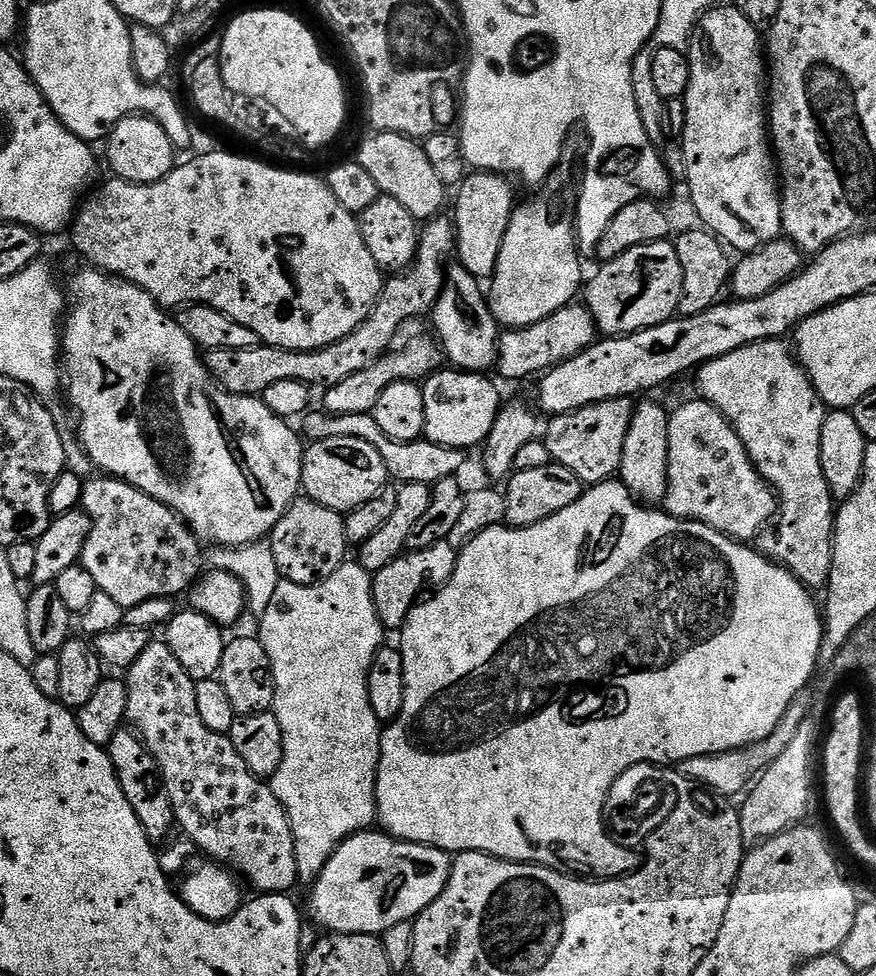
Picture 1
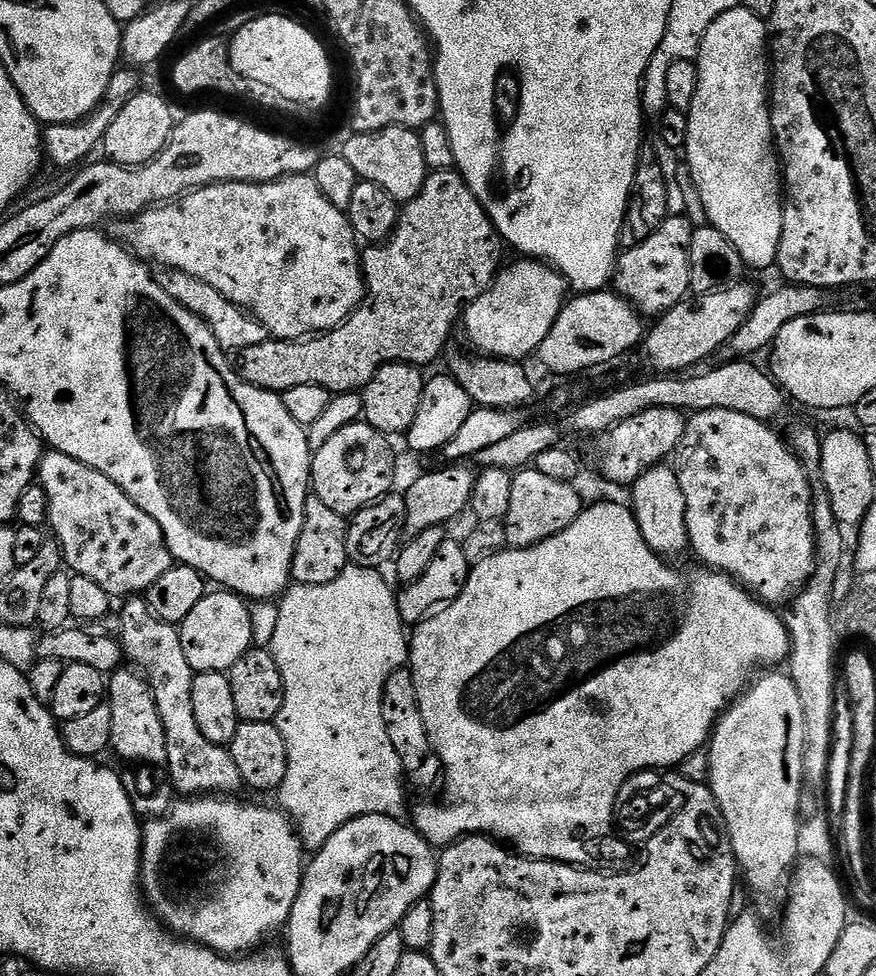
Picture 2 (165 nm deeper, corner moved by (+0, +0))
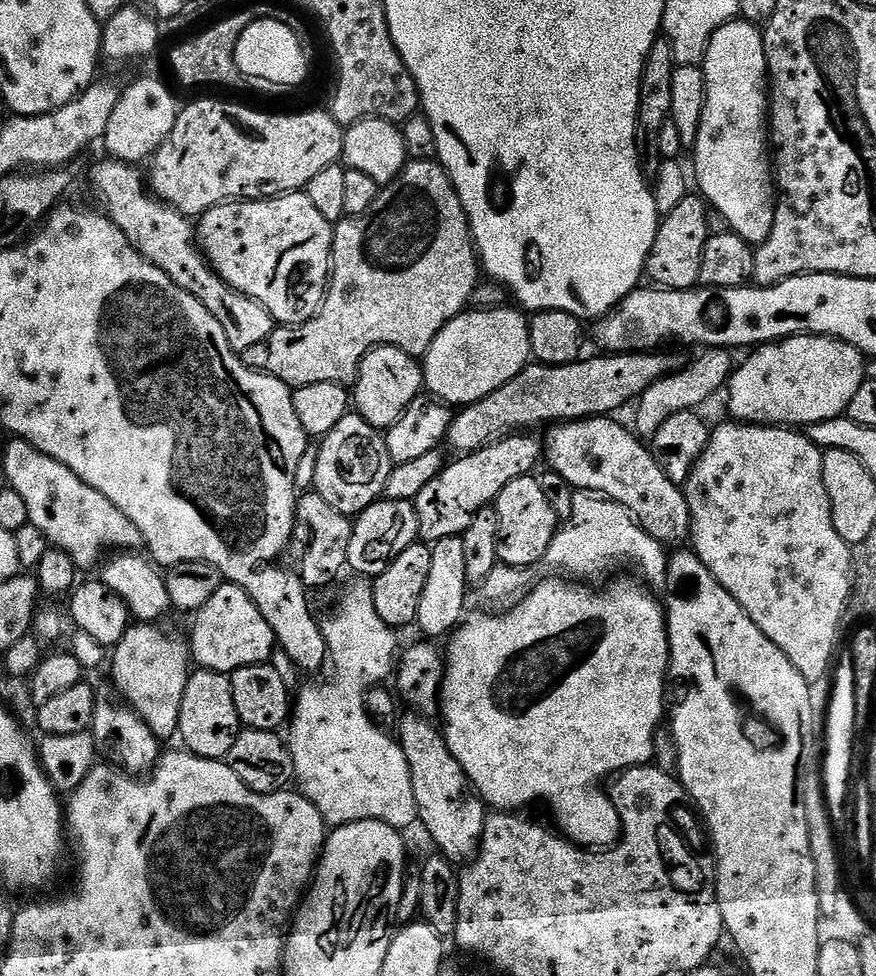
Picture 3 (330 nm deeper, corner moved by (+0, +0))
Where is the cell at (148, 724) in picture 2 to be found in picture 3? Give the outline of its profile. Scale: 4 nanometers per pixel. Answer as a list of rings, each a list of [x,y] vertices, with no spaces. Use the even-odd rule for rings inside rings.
[[[133,623],[126,630],[126,634],[111,649],[112,677],[110,683],[121,696],[125,704],[140,716],[156,735],[156,739],[167,742],[171,736],[175,737],[180,730],[180,711],[182,710],[182,694],[186,694],[186,682],[190,675],[190,644],[187,639],[180,636],[171,636],[166,629],[160,628],[159,623],[142,624]]]

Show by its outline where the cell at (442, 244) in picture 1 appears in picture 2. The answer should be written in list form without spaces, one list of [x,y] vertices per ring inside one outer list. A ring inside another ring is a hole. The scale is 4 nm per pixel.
[[[455,170],[451,172],[429,171],[426,182],[422,186],[420,193],[401,207],[400,222],[396,225],[395,233],[391,239],[385,243],[368,246],[363,249],[362,271],[364,273],[366,291],[359,305],[351,312],[347,320],[345,320],[340,327],[334,328],[330,332],[321,332],[311,338],[302,340],[278,340],[269,338],[269,340],[262,342],[258,346],[250,346],[246,350],[242,350],[238,354],[238,371],[240,376],[248,384],[253,384],[259,388],[265,388],[271,392],[279,392],[281,394],[286,390],[292,389],[293,386],[322,386],[327,392],[339,394],[342,392],[360,392],[368,385],[370,378],[374,378],[374,374],[382,366],[386,366],[387,364],[402,363],[414,364],[417,366],[432,364],[440,355],[442,355],[441,357],[445,355],[444,347],[447,346],[448,339],[452,336],[452,327],[454,327],[455,324],[457,327],[458,321],[462,316],[462,309],[465,305],[473,304],[473,302],[492,285],[493,280],[496,279],[498,275],[496,259],[498,259],[503,252],[506,252],[505,245],[498,239],[498,233],[492,224],[491,218],[486,214],[484,207],[478,202],[478,198],[474,198],[470,186],[460,177],[460,173]]]

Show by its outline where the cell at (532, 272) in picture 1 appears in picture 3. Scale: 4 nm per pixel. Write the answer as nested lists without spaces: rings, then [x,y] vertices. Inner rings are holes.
[[[519,307],[480,308],[477,312],[465,310],[453,318],[434,338],[422,357],[424,369],[424,388],[435,399],[449,406],[467,406],[494,394],[506,382],[518,378],[522,369],[527,368],[533,359],[531,350],[529,317]]]

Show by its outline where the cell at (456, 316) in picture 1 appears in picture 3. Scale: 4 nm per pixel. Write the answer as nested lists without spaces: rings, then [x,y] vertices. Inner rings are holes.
[[[608,416],[557,423],[547,429],[548,437],[542,440],[547,467],[566,478],[574,490],[599,494],[627,508],[640,528],[661,544],[683,545],[680,543],[689,539],[692,530],[690,506],[683,487],[670,482],[649,445],[628,428]]]

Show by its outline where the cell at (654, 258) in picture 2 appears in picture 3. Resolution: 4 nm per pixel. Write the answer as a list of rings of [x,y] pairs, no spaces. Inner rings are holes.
[[[689,194],[682,198],[682,202],[678,202],[678,206],[674,206],[674,210],[670,210],[670,214],[663,217],[660,222],[660,228],[656,232],[654,238],[654,246],[648,255],[648,267],[646,276],[653,285],[662,288],[673,288],[674,290],[682,290],[683,288],[695,288],[700,284],[700,271],[702,270],[702,252],[706,250],[706,242],[710,235],[710,227],[708,228],[708,212],[710,216],[710,208],[703,196],[699,194]]]

